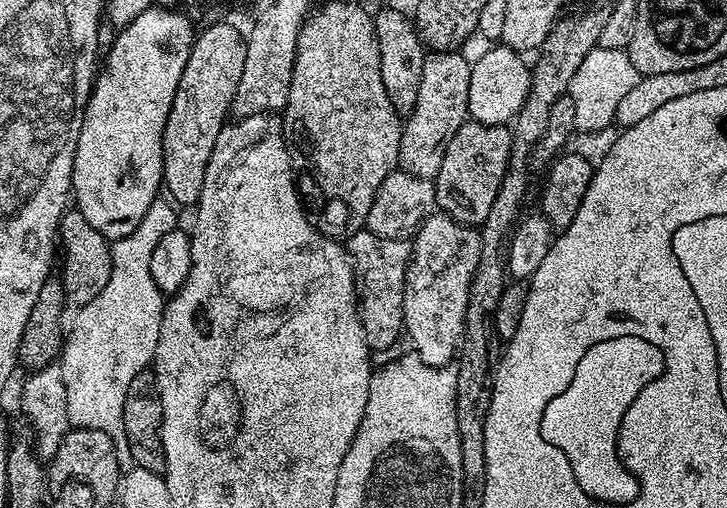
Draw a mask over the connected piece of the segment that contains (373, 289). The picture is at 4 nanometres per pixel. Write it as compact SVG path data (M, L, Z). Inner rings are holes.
M361 230L346 241L348 258L356 277L356 299L364 337L373 353L384 352L401 338L403 320L403 284L408 261L412 259L412 246L407 240L378 238L378 234Z

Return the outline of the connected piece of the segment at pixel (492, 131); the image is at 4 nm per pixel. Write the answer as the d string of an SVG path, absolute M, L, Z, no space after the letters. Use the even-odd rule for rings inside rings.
M466 122L450 138L442 166L434 178L436 207L460 224L483 224L490 206L494 206L494 194L502 186L502 178L508 169L512 133L503 124L478 124Z

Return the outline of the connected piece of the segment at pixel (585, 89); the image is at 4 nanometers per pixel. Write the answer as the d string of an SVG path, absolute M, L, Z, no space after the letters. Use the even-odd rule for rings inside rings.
M599 46L592 48L590 54L578 66L574 73L574 82L570 82L568 95L574 102L574 126L576 132L600 132L603 128L613 127L616 111L622 98L634 90L641 74L634 66L625 50L606 50Z

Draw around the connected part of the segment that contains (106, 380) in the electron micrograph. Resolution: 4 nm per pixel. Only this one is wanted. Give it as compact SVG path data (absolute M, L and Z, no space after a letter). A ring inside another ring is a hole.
M157 197L151 203L142 222L138 224L137 230L128 234L126 238L111 243L109 281L98 297L75 311L77 314L73 322L71 319L71 328L67 331L64 347L61 349L60 365L66 385L68 421L75 428L101 429L103 433L108 434L115 444L115 456L118 458L122 474L135 468L124 428L124 400L132 380L155 361L158 338L161 334L161 318L166 303L164 293L159 290L152 278L150 256L160 238L177 227L175 210L177 211L165 197Z

